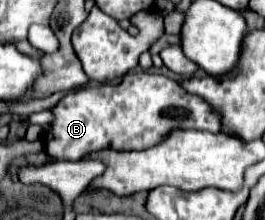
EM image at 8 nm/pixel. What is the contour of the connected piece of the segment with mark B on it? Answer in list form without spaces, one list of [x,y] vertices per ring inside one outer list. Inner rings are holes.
[[[136,71],[136,73],[126,73],[120,83],[90,83],[90,87],[82,87],[80,91],[68,93],[62,97],[54,107],[54,123],[46,131],[46,153],[58,161],[80,161],[86,153],[92,151],[102,151],[102,149],[116,149],[116,151],[130,151],[130,149],[146,149],[162,141],[170,129],[200,129],[200,131],[210,131],[210,133],[220,133],[222,131],[222,121],[220,113],[208,105],[198,95],[192,95],[180,85],[164,75],[158,73],[146,73],[146,71]]]

